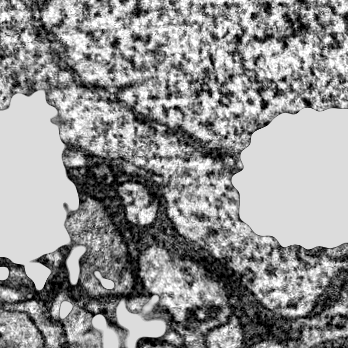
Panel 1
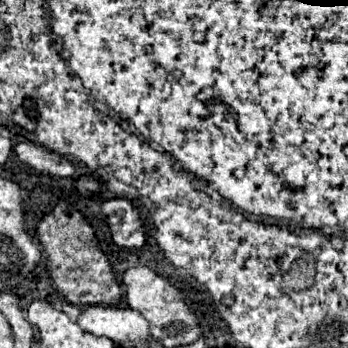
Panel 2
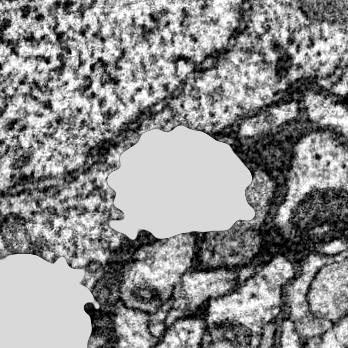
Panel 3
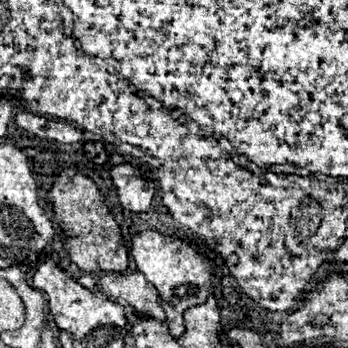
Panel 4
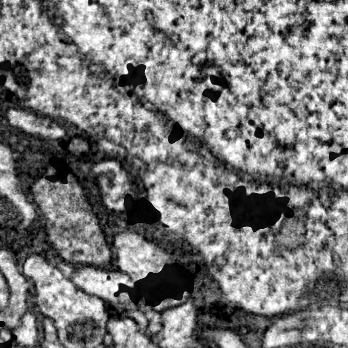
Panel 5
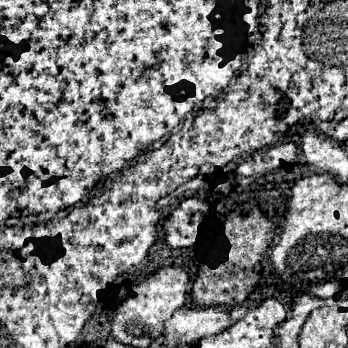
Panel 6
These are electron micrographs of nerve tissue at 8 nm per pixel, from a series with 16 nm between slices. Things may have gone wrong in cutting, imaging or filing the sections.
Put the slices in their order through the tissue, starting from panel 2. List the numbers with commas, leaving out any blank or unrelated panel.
2, 5, 6, 3, 1, 4

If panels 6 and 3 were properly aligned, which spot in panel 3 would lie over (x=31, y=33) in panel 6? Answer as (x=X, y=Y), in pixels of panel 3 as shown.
(x=29, y=2)

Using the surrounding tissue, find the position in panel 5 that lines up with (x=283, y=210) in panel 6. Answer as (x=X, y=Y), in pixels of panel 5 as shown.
(x=22, y=171)

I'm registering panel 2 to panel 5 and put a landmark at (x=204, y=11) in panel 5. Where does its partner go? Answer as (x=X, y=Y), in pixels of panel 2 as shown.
(x=210, y=46)

